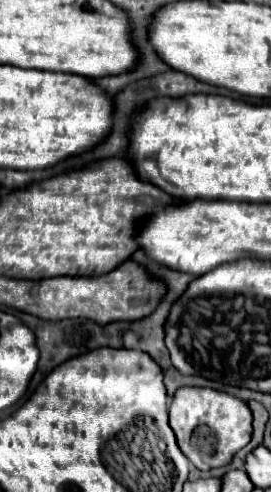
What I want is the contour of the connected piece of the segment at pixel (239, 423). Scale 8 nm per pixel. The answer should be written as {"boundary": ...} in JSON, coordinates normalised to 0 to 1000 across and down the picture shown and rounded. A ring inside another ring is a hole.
{"boundary":[[[668,787],[624,823],[624,864],[675,925],[742,957],[845,945],[860,925],[926,896],[934,843],[904,815],[779,787]]]}

